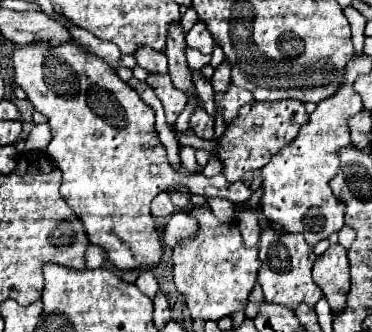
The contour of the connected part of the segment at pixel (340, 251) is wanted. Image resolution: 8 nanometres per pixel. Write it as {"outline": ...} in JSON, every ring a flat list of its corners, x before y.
{"outline":[[342,245,328,247,328,251,316,259,312,279,330,303,332,315,338,315,346,309,346,295,350,291,350,267,346,249]]}

